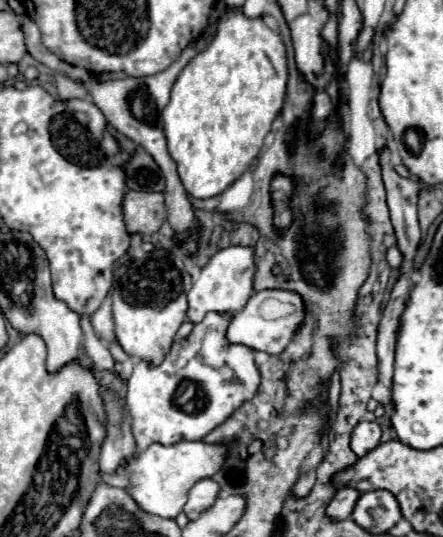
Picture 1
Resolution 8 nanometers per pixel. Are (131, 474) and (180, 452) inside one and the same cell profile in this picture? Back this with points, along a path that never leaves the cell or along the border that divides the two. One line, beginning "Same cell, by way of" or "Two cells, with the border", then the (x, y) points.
Same cell, by way of (159, 466)

